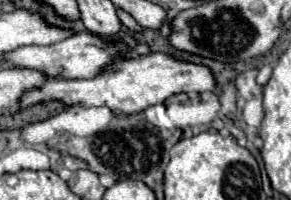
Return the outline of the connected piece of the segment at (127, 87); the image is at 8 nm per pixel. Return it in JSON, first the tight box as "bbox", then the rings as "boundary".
{"bbox":[22,52,216,114],"boundary":[[[152,52],[138,60],[120,60],[110,64],[100,76],[90,80],[48,80],[46,86],[40,90],[26,92],[22,96],[22,106],[32,106],[46,100],[64,100],[68,106],[82,104],[82,106],[108,106],[114,112],[136,114],[152,104],[160,104],[166,98],[180,94],[180,92],[206,92],[216,90],[216,78],[204,64],[192,64],[184,60],[176,60],[164,52]]]}

